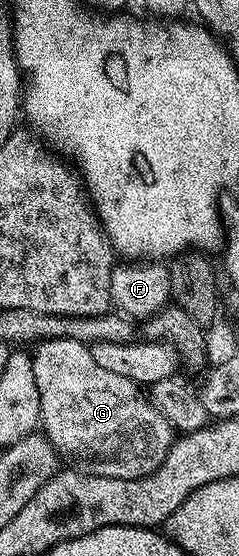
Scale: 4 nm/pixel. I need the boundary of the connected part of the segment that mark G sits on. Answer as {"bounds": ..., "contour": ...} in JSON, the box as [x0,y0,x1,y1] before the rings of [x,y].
{"bounds":[31,340,177,479],"contour":[[[45,340],[36,342],[33,349],[31,364],[41,397],[41,431],[50,440],[60,460],[67,462],[68,459],[71,462],[68,464],[76,471],[122,479],[145,477],[165,461],[177,435],[169,421],[157,413],[140,384],[129,381],[129,377],[101,369],[101,365],[93,361],[90,346],[81,341]]]}

